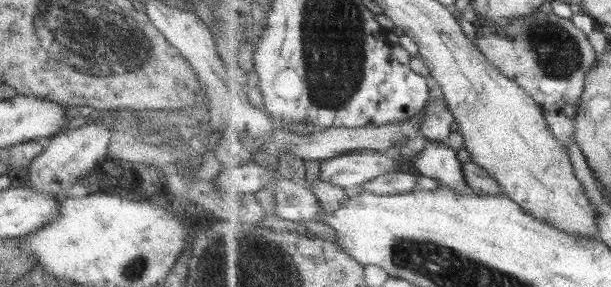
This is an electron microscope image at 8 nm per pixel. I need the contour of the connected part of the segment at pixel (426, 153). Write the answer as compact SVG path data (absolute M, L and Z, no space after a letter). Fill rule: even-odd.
M428 142L414 163L424 176L441 181L441 185L466 193L470 187L464 176L464 163L457 159L456 151L447 142Z

